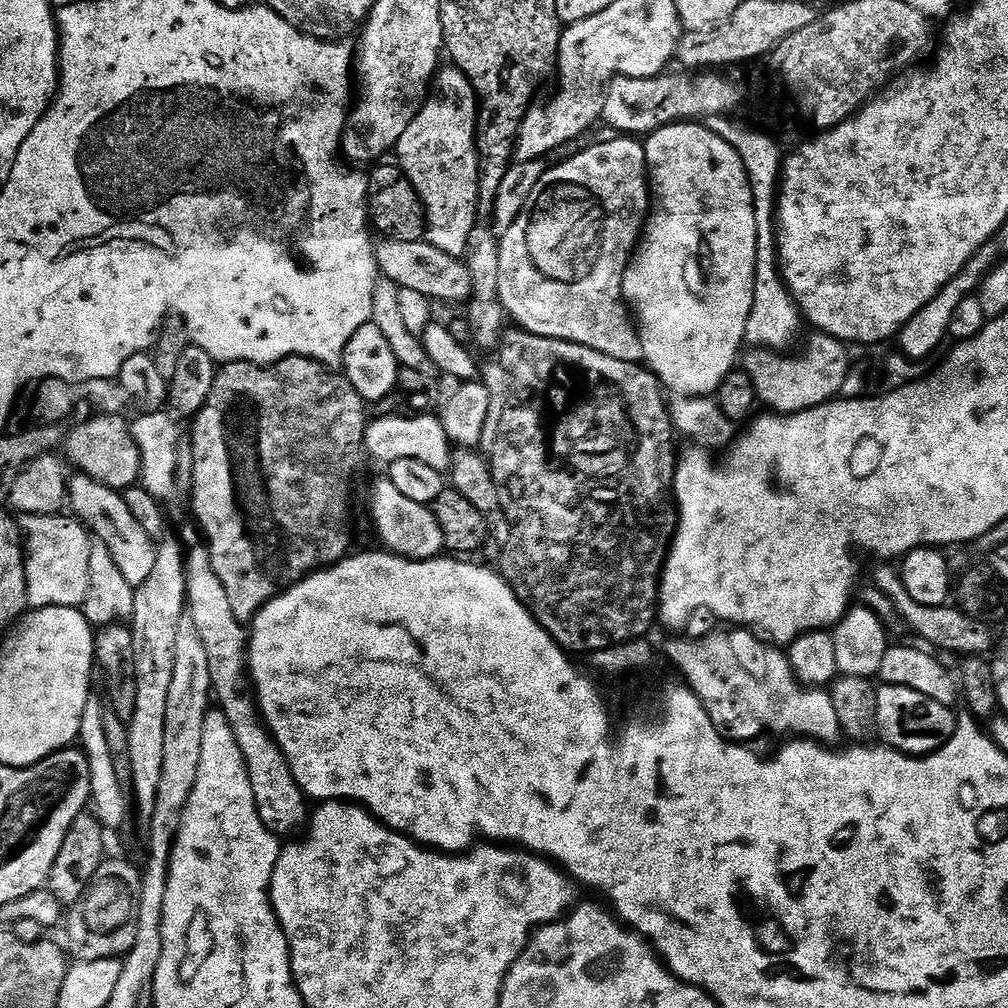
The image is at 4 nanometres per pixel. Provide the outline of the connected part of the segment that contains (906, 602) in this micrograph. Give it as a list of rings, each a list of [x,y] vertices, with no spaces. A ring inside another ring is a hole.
[[[888,562],[881,563],[879,567],[880,569],[876,572],[877,590],[900,611],[901,618],[925,640],[925,642],[923,641],[925,645],[933,644],[933,646],[928,646],[933,649],[941,648],[944,652],[957,652],[960,658],[983,657],[988,654],[991,648],[993,651],[993,629],[989,625],[970,618],[956,606],[922,606],[922,602],[914,602],[914,598],[910,598],[910,594],[906,591],[906,586],[902,582],[899,571]]]

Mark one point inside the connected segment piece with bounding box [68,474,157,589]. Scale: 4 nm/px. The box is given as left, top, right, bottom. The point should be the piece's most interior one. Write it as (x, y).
(103, 510)

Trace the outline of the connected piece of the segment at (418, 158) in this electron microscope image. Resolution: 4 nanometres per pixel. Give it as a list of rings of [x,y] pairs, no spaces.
[[[455,66],[439,69],[434,88],[435,91],[436,88],[440,91],[440,97],[437,100],[429,99],[420,111],[413,115],[406,126],[406,134],[398,138],[394,156],[397,156],[395,159],[398,166],[420,195],[428,243],[438,246],[438,250],[446,250],[446,254],[463,257],[467,250],[470,230],[474,230],[478,219],[478,97],[467,74]]]

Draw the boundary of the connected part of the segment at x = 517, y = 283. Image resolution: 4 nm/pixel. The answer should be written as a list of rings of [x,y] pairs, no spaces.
[[[627,134],[617,135],[614,139],[604,140],[601,144],[592,144],[589,148],[584,148],[581,152],[573,154],[569,160],[564,160],[561,164],[552,164],[547,171],[542,174],[541,181],[538,182],[530,194],[529,201],[525,208],[517,216],[513,225],[503,231],[499,237],[500,253],[498,290],[500,291],[500,302],[505,313],[517,320],[519,327],[525,332],[532,332],[535,336],[545,336],[555,340],[569,340],[582,346],[590,346],[602,354],[610,354],[610,358],[618,358],[622,362],[631,364],[641,363],[644,359],[640,333],[637,332],[634,317],[627,304],[624,303],[624,291],[622,290],[622,278],[628,269],[628,261],[636,245],[640,243],[645,223],[650,211],[650,185],[648,183],[648,163],[644,153],[644,145],[639,139]]]

